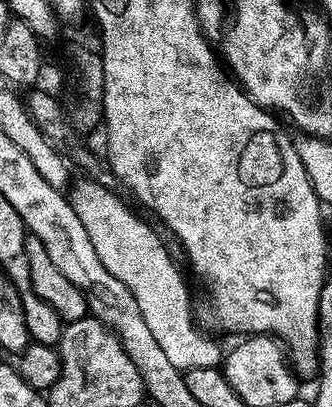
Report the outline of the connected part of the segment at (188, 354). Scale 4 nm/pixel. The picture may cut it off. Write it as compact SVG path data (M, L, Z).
M85 177L79 180L68 191L72 209L76 209L76 217L80 217L80 222L84 224L88 241L92 241L104 269L108 269L112 277L124 281L132 297L136 297L144 322L152 337L156 337L160 349L164 349L168 361L182 371L193 367L218 367L224 358L223 348L218 348L214 340L217 338L207 334L196 322L186 279L178 272L169 249L162 247L161 237L141 219L141 214L134 215L135 208L129 202L126 204L120 196L113 195L115 192L111 188Z

